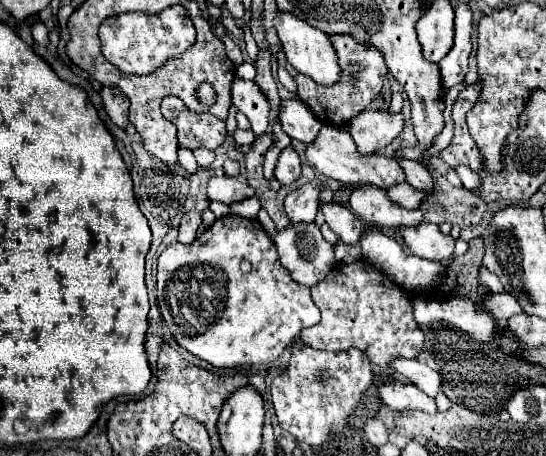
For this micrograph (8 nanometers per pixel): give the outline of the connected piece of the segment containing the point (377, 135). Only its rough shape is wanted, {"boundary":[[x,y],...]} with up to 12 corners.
{"boundary":[[364,109],[350,123],[362,155],[390,145],[404,115]]}

